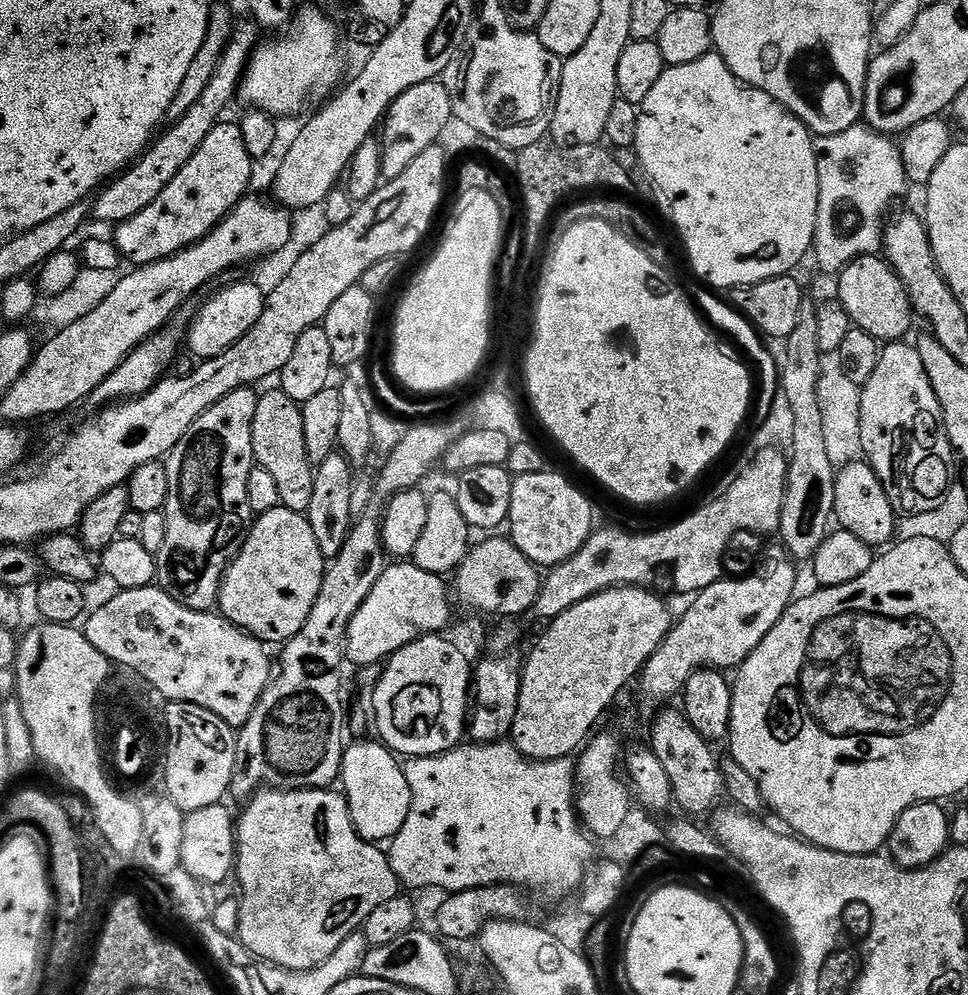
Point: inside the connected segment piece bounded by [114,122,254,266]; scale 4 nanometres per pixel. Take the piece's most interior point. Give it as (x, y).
(203, 193)

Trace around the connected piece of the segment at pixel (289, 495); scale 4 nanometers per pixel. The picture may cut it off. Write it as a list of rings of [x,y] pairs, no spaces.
[[[279,390],[261,395],[254,410],[254,426],[252,427],[252,459],[259,467],[265,468],[276,479],[278,498],[281,505],[295,512],[307,513],[310,498],[314,495],[314,478],[316,470],[306,454],[306,433],[302,430],[301,405]]]

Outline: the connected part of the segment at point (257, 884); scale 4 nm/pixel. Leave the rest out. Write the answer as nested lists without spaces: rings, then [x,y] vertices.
[[[269,788],[257,792],[243,805],[243,808],[244,813],[241,816],[239,813],[238,819],[235,821],[238,851],[234,872],[237,877],[240,875],[240,882],[238,881],[238,899],[240,903],[238,939],[259,960],[269,960],[271,964],[276,964],[280,968],[285,968],[291,972],[310,970],[314,966],[326,962],[326,958],[330,958],[330,954],[334,954],[334,950],[338,950],[338,946],[342,946],[342,942],[346,937],[361,931],[366,918],[370,918],[370,914],[374,914],[374,910],[378,906],[383,906],[386,902],[390,902],[390,898],[401,895],[402,885],[390,866],[387,851],[383,847],[377,846],[375,843],[369,843],[359,836],[348,810],[348,799],[339,791],[326,788],[303,788],[302,790],[286,792],[282,788]]]

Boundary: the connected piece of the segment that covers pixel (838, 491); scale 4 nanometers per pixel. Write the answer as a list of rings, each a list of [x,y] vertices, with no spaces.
[[[863,459],[850,462],[836,474],[834,486],[834,520],[843,531],[862,538],[862,542],[873,546],[888,546],[896,536],[898,514],[874,470]]]

